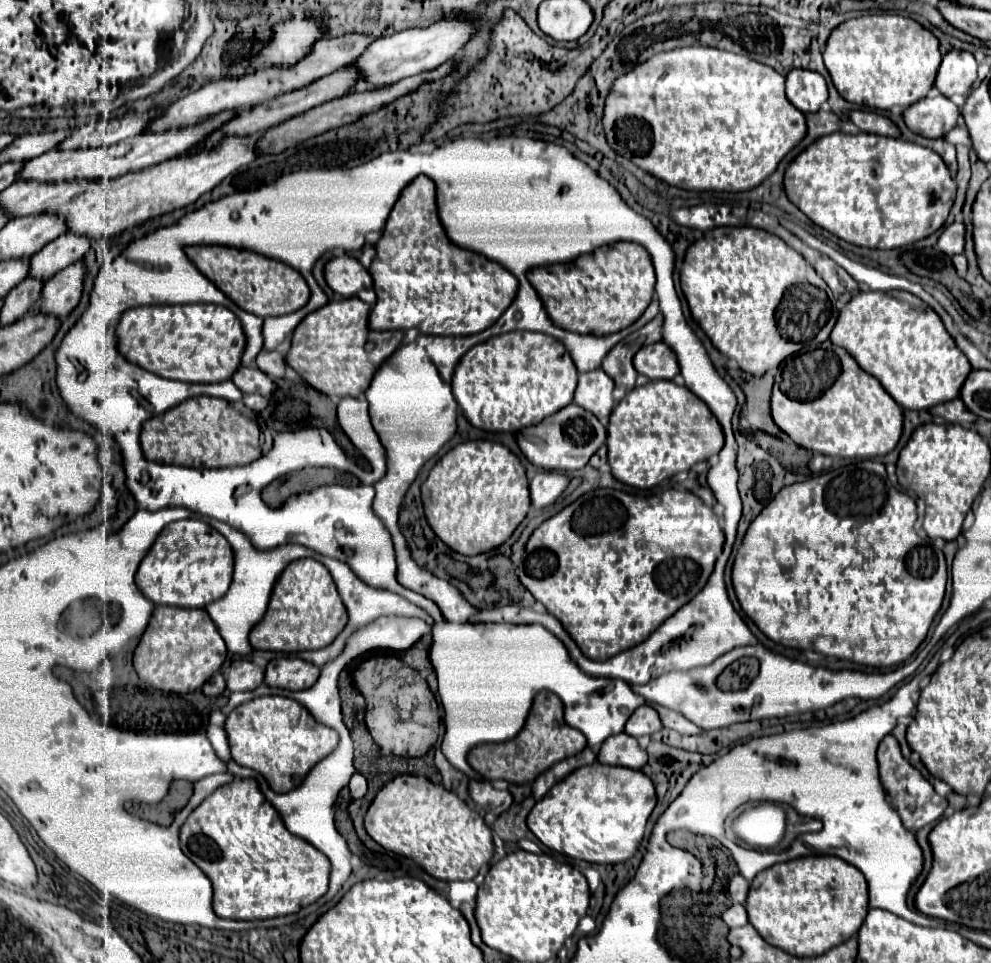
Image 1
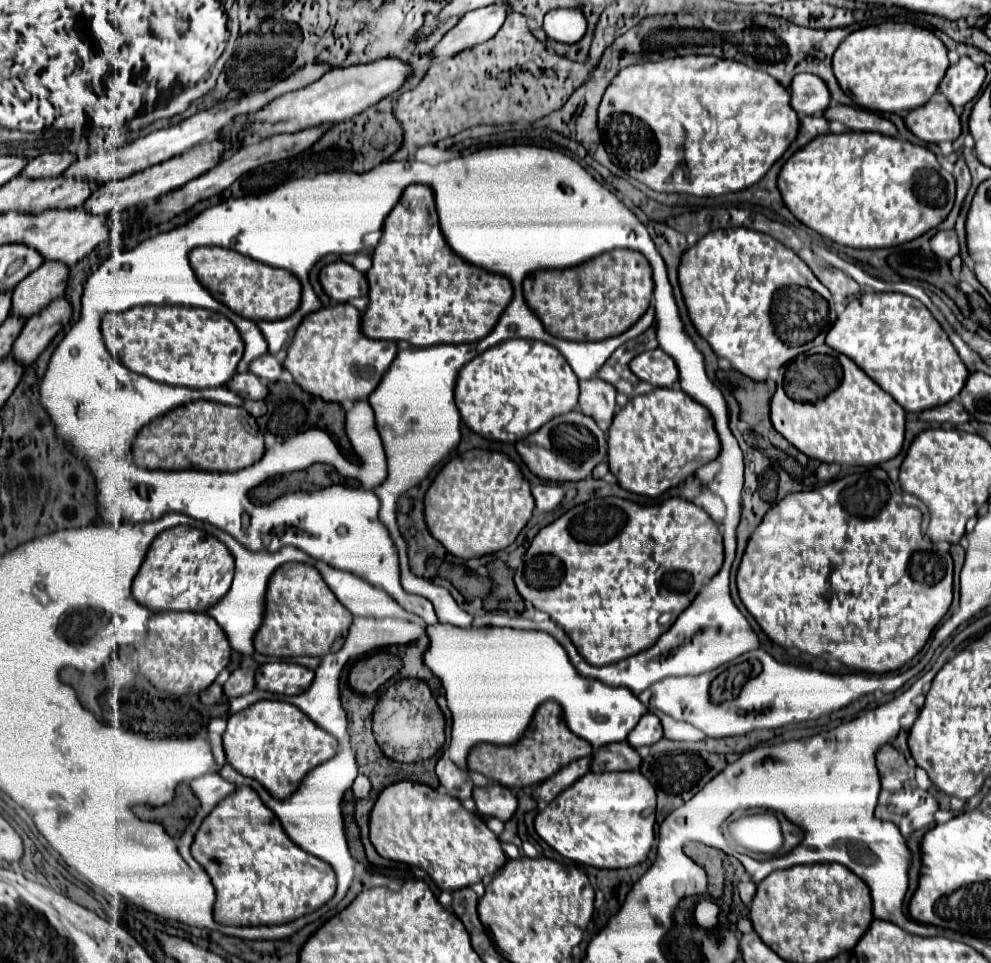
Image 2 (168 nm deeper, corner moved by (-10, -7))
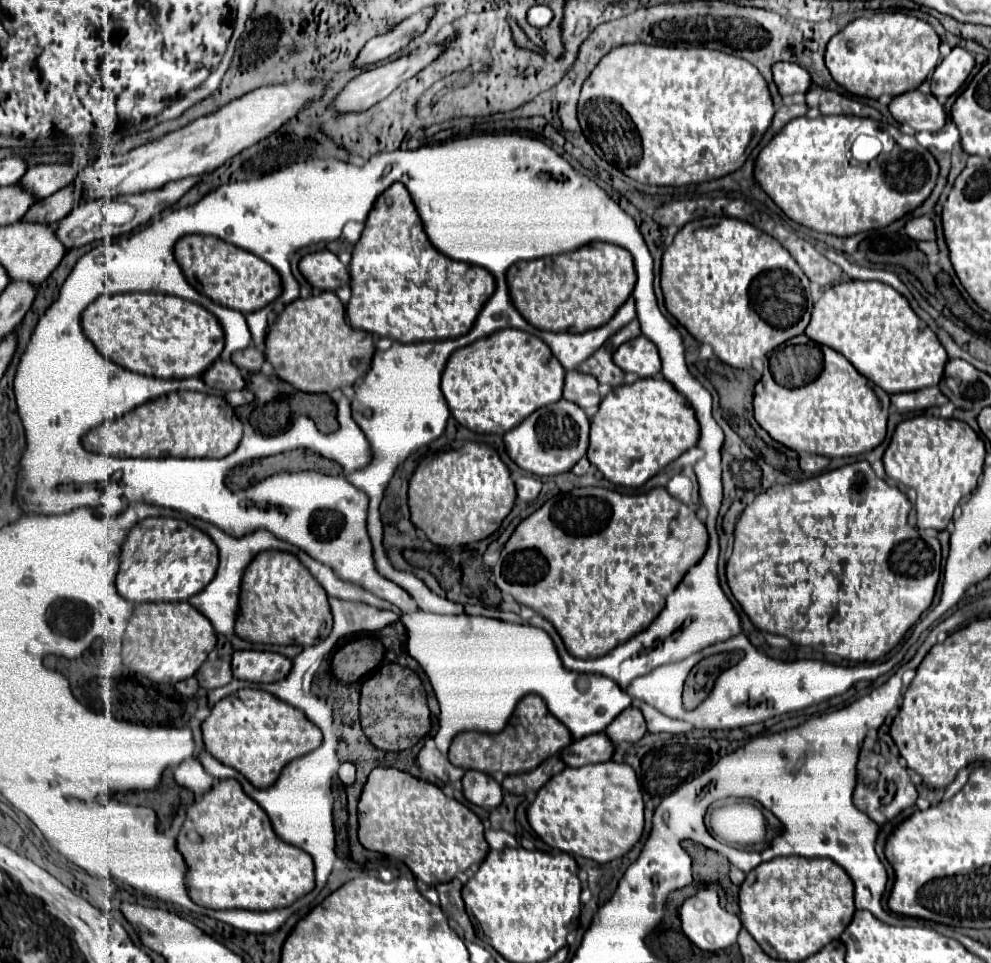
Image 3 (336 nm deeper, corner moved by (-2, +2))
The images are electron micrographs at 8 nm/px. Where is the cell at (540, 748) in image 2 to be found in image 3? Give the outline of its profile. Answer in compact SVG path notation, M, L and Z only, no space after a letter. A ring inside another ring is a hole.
M527 694L515 706L511 722L507 722L503 732L461 732L451 742L449 758L453 766L459 766L463 770L479 770L485 774L501 770L503 774L519 774L533 770L549 756L559 754L565 746L571 744L571 740L571 732L547 710L543 698L537 694Z

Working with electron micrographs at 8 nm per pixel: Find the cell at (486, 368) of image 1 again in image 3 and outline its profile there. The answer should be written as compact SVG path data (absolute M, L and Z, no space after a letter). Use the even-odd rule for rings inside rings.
M505 328L459 348L447 360L441 378L451 416L477 434L503 436L535 410L561 400L565 370L549 346L523 330Z

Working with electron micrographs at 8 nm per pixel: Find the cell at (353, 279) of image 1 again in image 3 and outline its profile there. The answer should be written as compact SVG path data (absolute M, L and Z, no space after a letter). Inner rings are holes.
M319 250L303 256L299 262L299 270L305 280L319 290L335 290L349 280L347 268L329 250Z

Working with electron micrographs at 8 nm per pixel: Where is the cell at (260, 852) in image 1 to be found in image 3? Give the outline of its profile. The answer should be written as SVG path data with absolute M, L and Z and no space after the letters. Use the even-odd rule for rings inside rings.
M235 778L219 780L199 802L189 806L177 846L187 864L189 898L205 908L285 908L315 886L311 856L277 838L263 808L243 792Z

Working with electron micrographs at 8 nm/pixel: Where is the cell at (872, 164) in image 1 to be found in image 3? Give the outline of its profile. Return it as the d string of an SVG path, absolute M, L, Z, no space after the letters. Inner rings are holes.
M801 116L801 118L795 118L791 120L789 124L785 124L773 138L771 142L759 152L757 160L755 160L755 182L765 190L765 194L795 222L815 230L815 232L823 232L823 234L835 234L835 236L853 236L853 234L859 234L859 232L867 232L867 230L875 230L875 228L883 228L887 224L891 224L893 220L905 216L907 212L915 210L929 194L931 190L935 188L935 182L937 182L937 172L939 172L939 166L935 162L935 158L931 156L931 152L923 146L917 144L917 140L913 136L907 136L907 134L901 134L897 128L893 130L887 130L885 126L881 126L881 122L877 120L867 120L867 118L851 118L851 116L817 116L817 118L807 118L807 116ZM859 134L869 134L869 136L877 136L881 142L883 142L883 152L871 160L871 162L857 162L853 156L851 156L851 144L853 140L859 136Z

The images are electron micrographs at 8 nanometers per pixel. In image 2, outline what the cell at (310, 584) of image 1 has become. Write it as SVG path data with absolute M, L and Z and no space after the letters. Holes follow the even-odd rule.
M287 563L273 573L265 607L265 621L255 635L255 651L273 657L323 657L339 651L353 621L353 615L339 603L317 567L307 563Z

